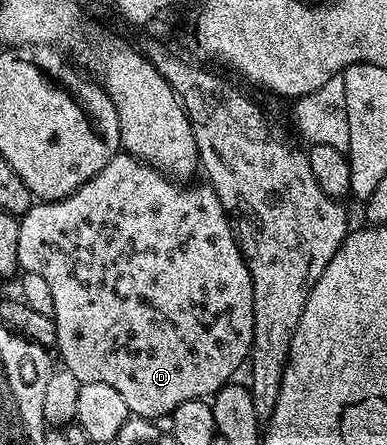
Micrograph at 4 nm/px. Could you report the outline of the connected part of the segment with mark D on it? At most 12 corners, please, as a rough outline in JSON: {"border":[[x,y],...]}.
{"border":[[121,151],[20,218],[55,349],[135,417],[251,357],[207,183]]}

